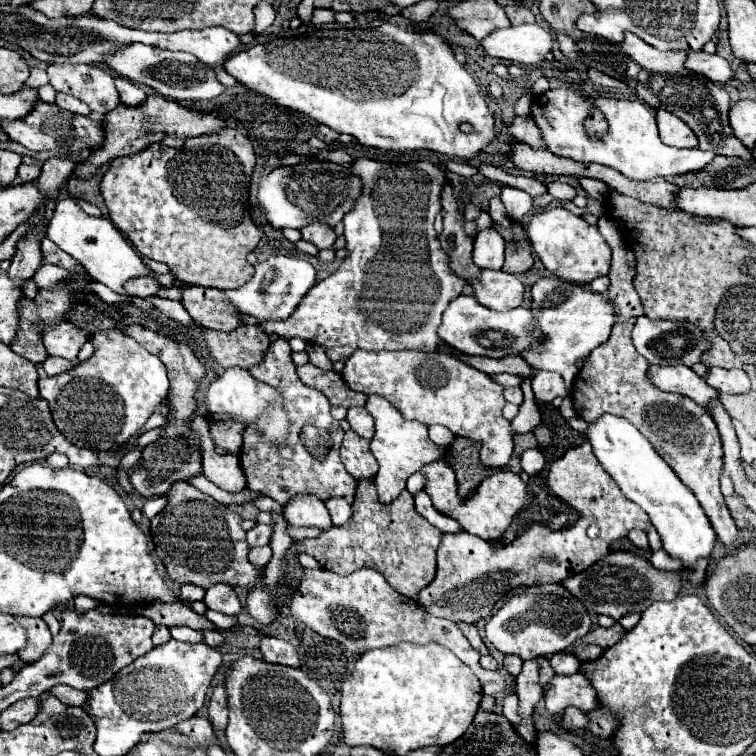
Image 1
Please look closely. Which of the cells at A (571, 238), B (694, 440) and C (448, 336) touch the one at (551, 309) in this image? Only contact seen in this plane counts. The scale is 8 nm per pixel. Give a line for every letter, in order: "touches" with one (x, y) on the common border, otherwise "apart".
A: touches (569, 281)
B: touches (611, 328)
C: touches (535, 342)

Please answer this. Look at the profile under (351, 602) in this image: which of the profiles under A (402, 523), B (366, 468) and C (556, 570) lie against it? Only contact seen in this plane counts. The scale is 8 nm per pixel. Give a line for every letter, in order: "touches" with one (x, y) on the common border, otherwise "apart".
A: touches (378, 572)
B: apart
C: touches (433, 614)

